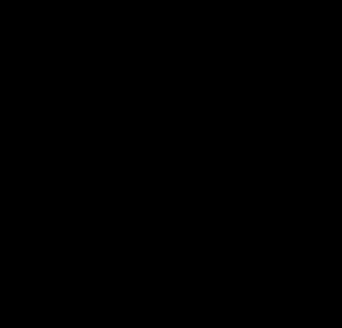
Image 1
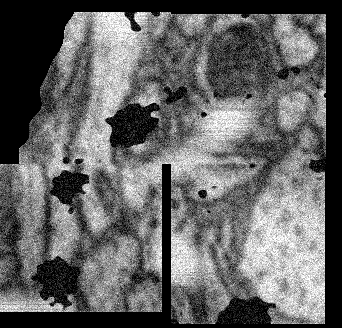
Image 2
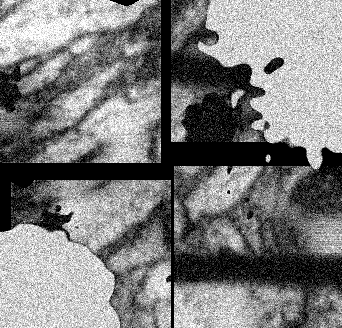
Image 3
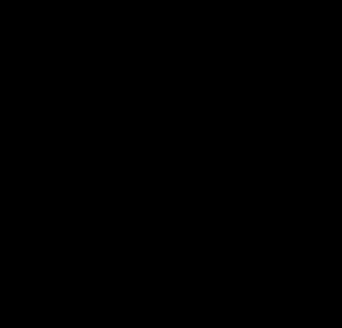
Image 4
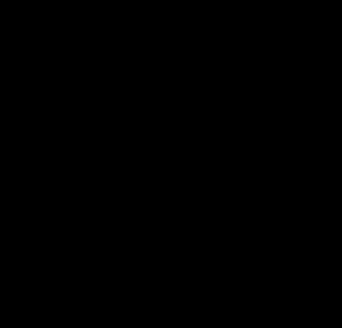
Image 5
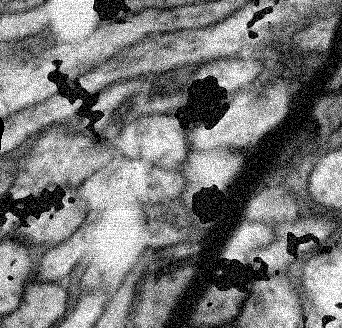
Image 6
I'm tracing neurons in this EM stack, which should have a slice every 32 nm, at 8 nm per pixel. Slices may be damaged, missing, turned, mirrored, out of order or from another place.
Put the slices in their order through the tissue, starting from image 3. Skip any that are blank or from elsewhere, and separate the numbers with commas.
3, 2, 6

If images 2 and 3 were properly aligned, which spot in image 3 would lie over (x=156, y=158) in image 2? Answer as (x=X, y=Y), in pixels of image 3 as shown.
(x=182, y=172)

